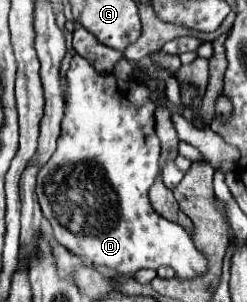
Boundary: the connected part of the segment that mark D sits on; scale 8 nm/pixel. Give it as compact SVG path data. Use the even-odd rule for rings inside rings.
M74 55L66 73L68 93L66 111L62 119L62 133L56 153L38 173L38 201L44 217L50 221L54 239L76 253L82 261L96 267L118 271L120 275L134 275L136 271L160 265L174 267L182 279L200 275L206 271L206 257L194 247L190 233L178 223L170 223L158 215L148 199L148 189L158 175L160 143L156 137L152 93L142 83L120 81L114 75L98 73L86 59Z

